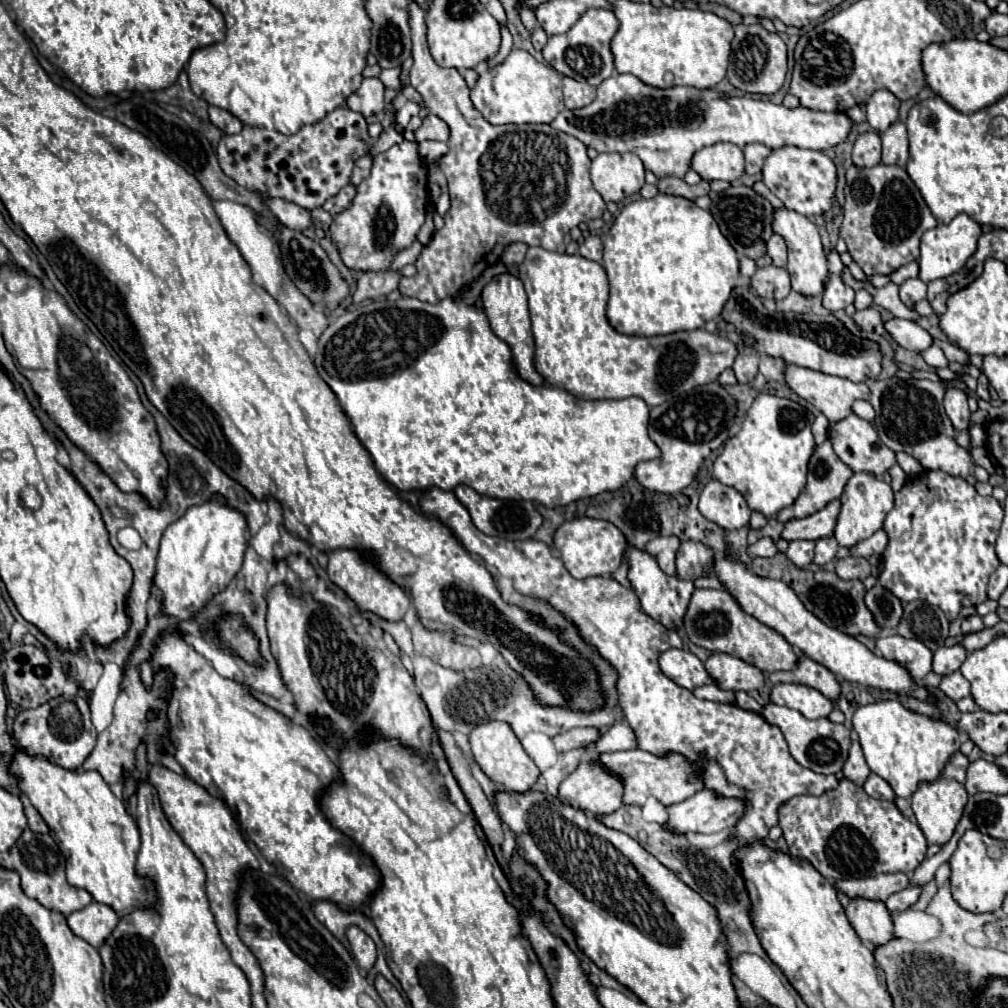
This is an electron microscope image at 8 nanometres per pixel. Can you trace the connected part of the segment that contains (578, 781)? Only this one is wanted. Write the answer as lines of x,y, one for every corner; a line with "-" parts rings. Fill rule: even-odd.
587,759
583,761
559,787
559,797
569,797
569,803
573,807
583,809
589,815
601,815
601,813
613,813
623,805
623,781
619,775
611,773
599,759

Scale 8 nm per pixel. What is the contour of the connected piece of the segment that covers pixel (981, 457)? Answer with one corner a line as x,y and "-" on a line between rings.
981,447
981,449
973,449
971,457
973,457
973,461
975,461
977,465
985,467
991,475
993,475
993,473
1001,473
1001,467
999,467
999,465
995,465
995,463
991,461
991,457
987,455
987,451
985,451
983,447

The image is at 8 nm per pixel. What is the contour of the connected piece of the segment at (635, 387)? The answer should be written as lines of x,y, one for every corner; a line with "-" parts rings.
529,247
523,263
515,265
515,269
529,297
531,327
535,339
535,369
547,385
553,385
557,389
565,387
567,393
579,399
595,401
641,397
649,407
655,407
677,395
683,395
685,391
691,391
701,383
717,381
717,377
725,369
729,369
739,355
737,345
731,339
719,337
717,333
707,333
705,329
679,331
657,337
635,337
617,333
605,317
605,307
609,299
607,273
599,263
589,261
581,255
559,255
541,247

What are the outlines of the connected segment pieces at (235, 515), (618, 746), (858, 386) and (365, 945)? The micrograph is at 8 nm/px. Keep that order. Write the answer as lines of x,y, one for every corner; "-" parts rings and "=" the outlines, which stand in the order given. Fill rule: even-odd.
213,495
207,503
193,505
185,511
181,519
171,523
161,539
159,555
157,555
157,569
155,569
155,583
163,591
161,603
165,615
175,615
177,619
187,619
195,611
207,605
213,595
225,589
225,585
237,575
243,565
243,553
247,549
247,521
245,515
227,505
221,495
=
619,719
601,739
597,739
595,743
589,743
589,747
585,747
585,755
595,757
599,753
611,753
611,751
635,749
635,747
637,747
637,741
635,741
631,727
623,719
=
793,363
785,365
783,375
785,375
785,383
789,385
789,389
795,391
801,399
809,401
813,407
817,407
827,417
827,421
831,425
845,419
847,415
851,415
851,403
855,399
867,399
869,397
867,383
853,383
849,379
825,375
825,373
819,373
819,371
807,369
807,367
799,367
799,365
793,365
=
355,925
347,929
347,939
349,939
349,945
351,945
355,961
365,971
369,971
373,967
373,963
375,963
375,957
377,957
375,955
375,943
373,943
373,939
365,931
361,931
359,927
355,927

